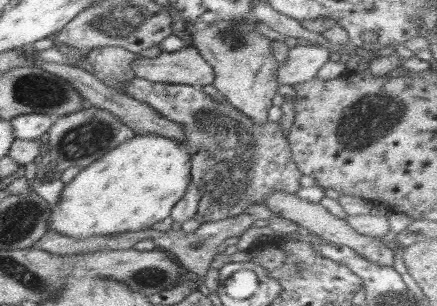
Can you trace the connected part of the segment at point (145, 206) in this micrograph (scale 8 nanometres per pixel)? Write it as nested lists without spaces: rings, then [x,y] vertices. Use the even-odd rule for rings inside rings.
[[[137,135],[106,151],[104,157],[83,168],[63,187],[58,202],[51,207],[48,230],[72,239],[88,239],[94,235],[116,235],[140,231],[171,215],[176,202],[186,194],[191,181],[191,155],[174,139],[162,135]]]

